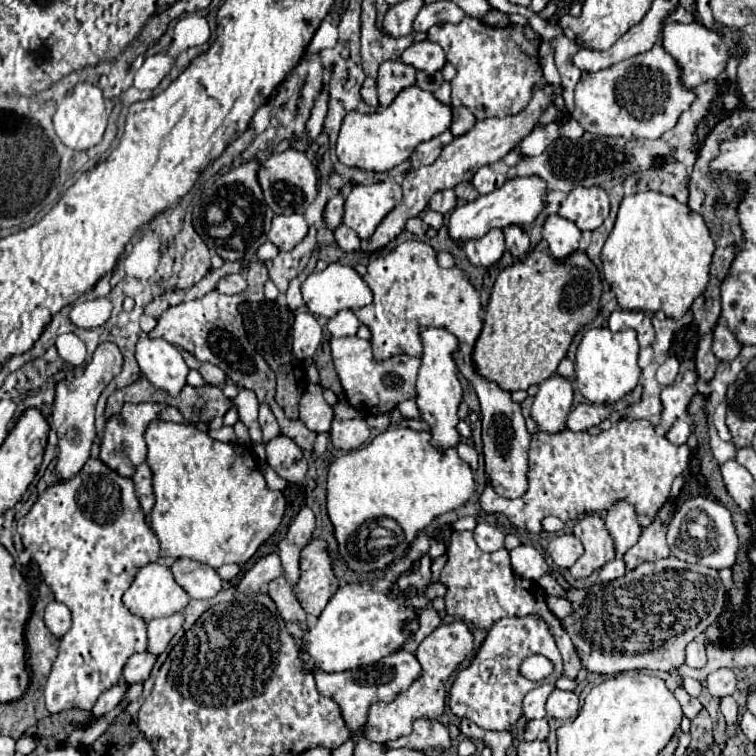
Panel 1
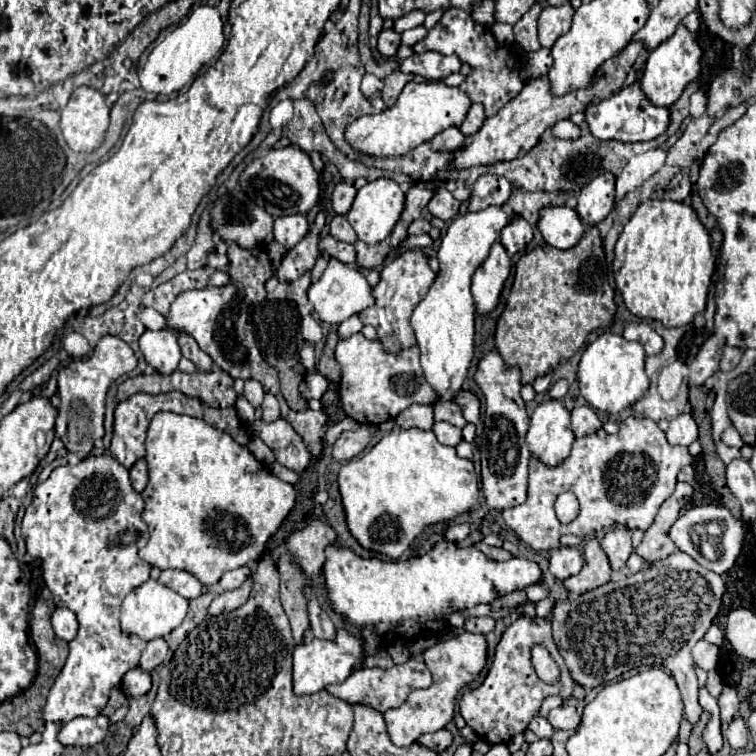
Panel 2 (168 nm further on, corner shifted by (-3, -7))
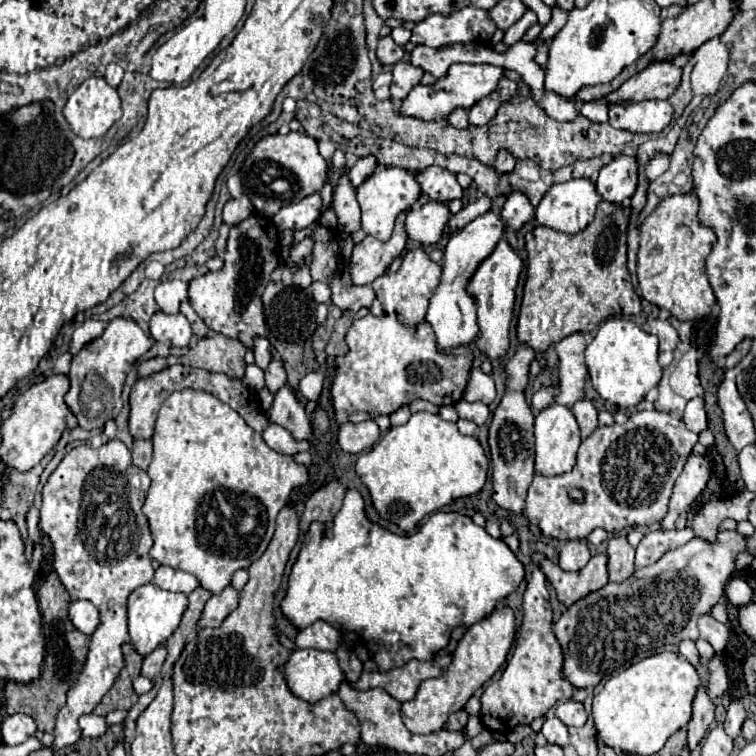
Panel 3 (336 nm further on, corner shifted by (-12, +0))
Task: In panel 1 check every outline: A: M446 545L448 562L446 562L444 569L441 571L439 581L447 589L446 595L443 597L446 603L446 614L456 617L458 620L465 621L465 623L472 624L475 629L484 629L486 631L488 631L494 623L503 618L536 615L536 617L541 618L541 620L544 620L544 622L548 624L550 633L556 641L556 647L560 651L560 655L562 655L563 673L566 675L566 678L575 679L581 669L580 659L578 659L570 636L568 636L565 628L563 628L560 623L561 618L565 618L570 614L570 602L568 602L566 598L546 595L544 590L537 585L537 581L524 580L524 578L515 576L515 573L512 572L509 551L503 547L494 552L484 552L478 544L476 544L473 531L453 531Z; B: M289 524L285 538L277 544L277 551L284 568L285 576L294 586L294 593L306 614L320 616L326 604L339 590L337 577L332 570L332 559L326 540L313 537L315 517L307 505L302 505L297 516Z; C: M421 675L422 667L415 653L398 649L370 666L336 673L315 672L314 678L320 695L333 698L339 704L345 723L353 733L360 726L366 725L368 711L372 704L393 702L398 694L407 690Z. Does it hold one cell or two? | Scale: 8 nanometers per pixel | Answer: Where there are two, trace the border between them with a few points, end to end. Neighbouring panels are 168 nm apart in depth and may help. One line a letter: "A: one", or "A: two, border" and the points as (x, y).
A: two, border (547, 595), (547, 607), (559, 619)
B: two, border (312, 536), (300, 550), (298, 564), (300, 574), (299, 580), (294, 586)
C: one

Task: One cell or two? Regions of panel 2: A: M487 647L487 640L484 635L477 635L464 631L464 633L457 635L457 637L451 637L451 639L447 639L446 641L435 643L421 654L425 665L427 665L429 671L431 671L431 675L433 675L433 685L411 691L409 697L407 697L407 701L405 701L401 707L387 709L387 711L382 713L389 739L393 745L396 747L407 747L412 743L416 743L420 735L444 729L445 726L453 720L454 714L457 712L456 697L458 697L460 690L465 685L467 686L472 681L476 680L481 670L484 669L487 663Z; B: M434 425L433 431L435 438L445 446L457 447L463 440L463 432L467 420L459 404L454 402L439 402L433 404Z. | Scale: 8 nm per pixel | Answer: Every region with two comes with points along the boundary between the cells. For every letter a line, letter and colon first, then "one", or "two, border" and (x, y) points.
A: one
B: two, border (434, 422), (450, 422), (461, 430)

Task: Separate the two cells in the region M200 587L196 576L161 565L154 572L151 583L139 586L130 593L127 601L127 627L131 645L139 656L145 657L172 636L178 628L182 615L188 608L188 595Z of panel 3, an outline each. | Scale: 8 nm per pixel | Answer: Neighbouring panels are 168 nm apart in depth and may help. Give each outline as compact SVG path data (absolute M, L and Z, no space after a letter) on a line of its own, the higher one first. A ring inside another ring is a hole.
M161 565L155 570L151 583L155 584L157 588L162 588L162 590L187 595L200 587L200 583L193 574L166 565Z
M152 583L133 590L127 601L127 627L134 651L145 657L160 644L165 643L178 628L188 603L187 594L162 590Z

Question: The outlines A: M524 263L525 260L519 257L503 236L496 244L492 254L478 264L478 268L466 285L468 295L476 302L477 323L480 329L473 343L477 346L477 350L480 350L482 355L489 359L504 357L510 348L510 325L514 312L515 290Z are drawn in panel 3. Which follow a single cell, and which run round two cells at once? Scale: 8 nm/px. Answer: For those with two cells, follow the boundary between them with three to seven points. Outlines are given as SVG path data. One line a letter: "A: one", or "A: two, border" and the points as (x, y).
A: one

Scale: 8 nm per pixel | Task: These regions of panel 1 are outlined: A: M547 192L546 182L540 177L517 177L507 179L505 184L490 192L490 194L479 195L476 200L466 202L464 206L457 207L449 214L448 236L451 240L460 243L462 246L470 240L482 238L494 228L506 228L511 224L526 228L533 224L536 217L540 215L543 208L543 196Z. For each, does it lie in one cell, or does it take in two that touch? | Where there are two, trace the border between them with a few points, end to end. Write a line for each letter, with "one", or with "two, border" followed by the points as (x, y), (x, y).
A: one

